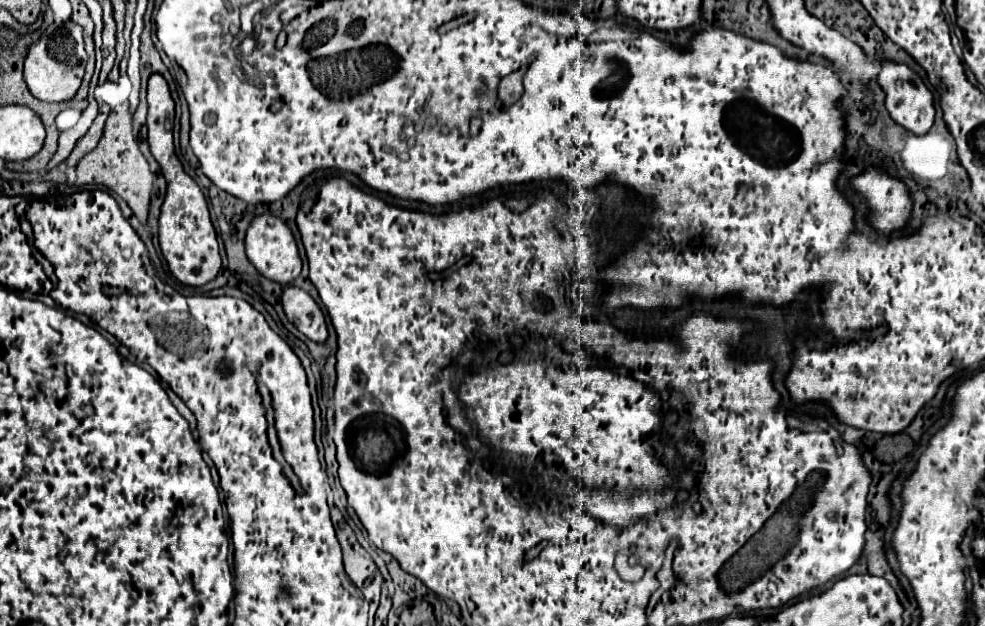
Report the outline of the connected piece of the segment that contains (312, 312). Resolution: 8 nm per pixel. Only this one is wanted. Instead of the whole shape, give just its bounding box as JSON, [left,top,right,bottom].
[281,286,327,342]

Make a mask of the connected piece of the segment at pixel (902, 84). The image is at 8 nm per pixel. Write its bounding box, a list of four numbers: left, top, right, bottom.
[877,62,935,134]

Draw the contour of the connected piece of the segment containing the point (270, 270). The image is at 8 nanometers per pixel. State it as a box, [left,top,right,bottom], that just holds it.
[245,214,301,284]

